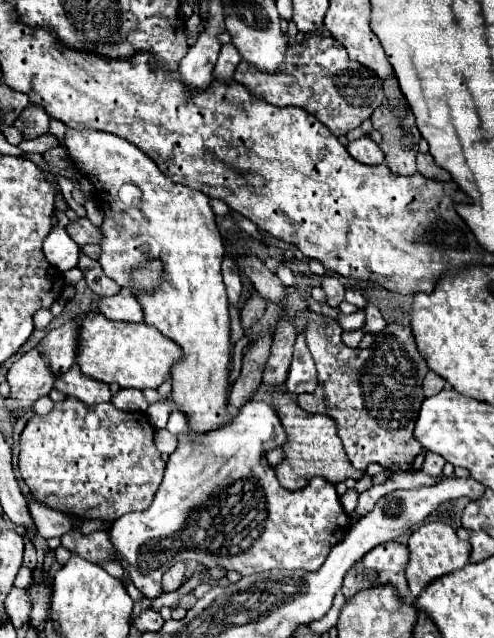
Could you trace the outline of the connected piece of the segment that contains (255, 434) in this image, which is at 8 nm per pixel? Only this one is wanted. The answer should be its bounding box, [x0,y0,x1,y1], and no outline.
[109,401,351,599]

